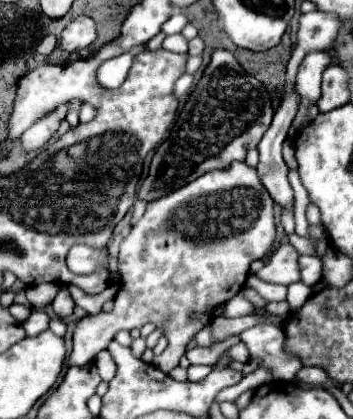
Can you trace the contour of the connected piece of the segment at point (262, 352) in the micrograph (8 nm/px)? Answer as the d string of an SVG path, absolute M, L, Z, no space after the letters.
M270 323L254 325L242 331L238 337L248 347L252 357L258 357L262 367L268 367L276 381L292 381L300 371L300 361L284 351L284 329Z

